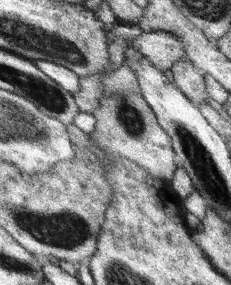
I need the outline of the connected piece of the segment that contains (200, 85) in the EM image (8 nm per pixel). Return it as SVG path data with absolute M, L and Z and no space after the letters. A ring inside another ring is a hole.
M189 58L182 59L171 68L175 84L196 105L204 104L208 100L209 92L205 78L198 74L196 66Z

